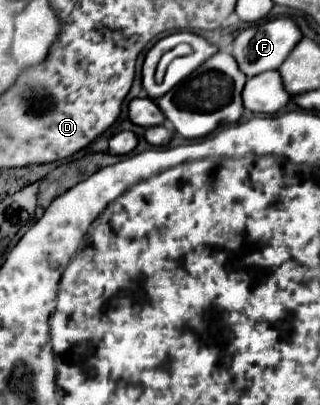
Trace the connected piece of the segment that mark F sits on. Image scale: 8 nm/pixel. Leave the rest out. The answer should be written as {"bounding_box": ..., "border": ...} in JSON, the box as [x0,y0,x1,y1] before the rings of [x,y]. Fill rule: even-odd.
{"bounding_box":[232,18,302,78],"border":[[[274,18],[274,20],[266,20],[266,22],[260,22],[256,26],[242,30],[234,40],[232,56],[236,58],[240,70],[248,78],[252,78],[266,70],[278,70],[280,64],[288,58],[288,54],[300,40],[302,40],[302,32],[292,18]]]}

